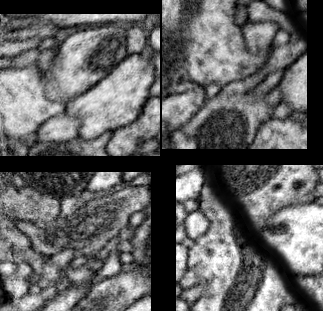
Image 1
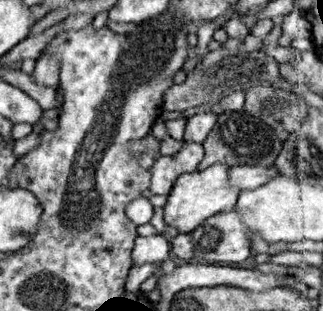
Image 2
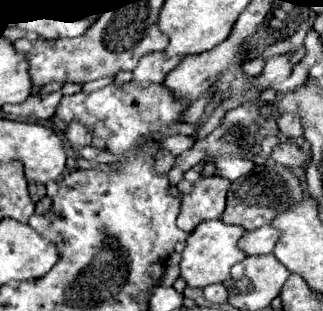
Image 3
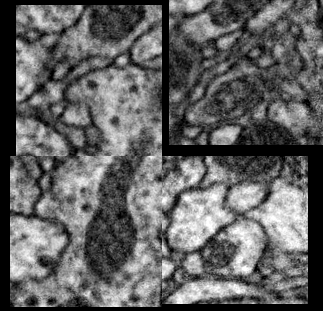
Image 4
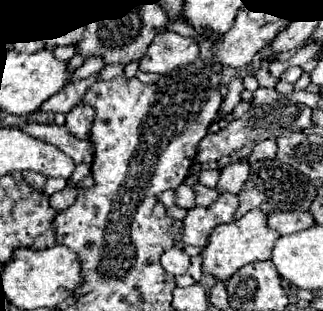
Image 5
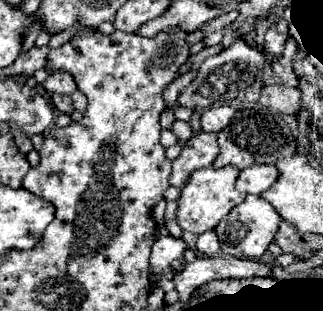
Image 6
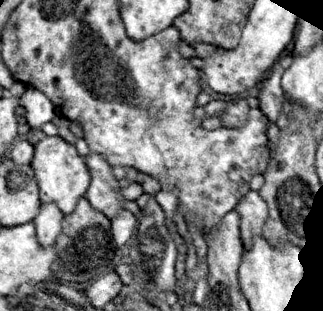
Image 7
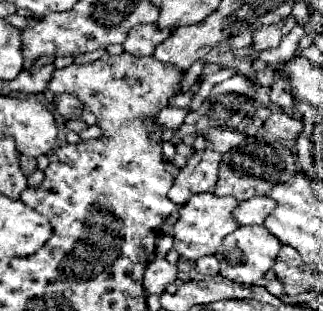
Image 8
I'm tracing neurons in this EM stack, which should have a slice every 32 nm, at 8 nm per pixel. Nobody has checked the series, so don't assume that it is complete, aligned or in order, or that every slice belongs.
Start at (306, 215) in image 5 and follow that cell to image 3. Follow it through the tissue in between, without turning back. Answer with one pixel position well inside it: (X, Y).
(254, 243)

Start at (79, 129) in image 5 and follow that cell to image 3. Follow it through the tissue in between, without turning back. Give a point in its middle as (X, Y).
(78, 135)

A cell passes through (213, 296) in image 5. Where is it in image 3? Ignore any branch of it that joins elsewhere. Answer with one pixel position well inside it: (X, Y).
(217, 294)

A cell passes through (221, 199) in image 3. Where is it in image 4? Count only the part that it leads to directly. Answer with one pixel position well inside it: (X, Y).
(188, 175)

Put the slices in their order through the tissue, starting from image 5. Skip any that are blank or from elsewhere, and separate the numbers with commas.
5, 2, 1, 4, 6, 7, 8, 3

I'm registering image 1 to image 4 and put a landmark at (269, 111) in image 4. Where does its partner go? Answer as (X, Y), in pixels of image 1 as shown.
(57, 208)

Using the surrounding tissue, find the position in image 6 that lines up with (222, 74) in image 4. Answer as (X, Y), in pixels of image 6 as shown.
(215, 57)

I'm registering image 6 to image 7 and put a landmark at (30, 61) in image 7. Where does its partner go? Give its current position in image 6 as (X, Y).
(128, 285)

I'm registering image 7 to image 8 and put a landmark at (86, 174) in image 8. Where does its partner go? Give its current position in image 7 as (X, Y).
(162, 94)

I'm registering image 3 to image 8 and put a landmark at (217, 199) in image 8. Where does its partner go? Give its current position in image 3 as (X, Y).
(225, 227)

